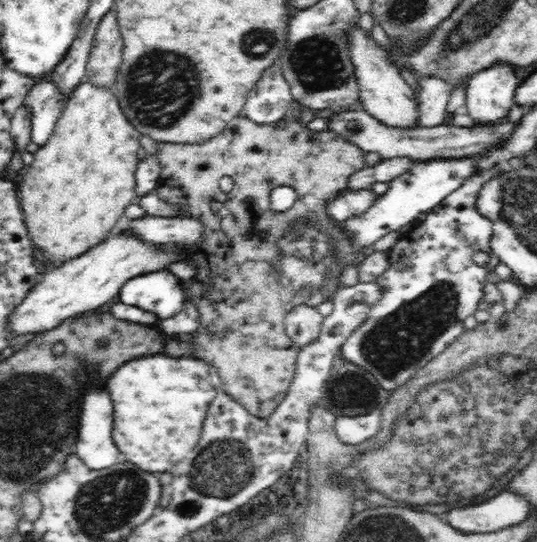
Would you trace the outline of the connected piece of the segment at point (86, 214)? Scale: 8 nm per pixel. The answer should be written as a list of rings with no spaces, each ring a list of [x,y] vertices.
[[[85,79],[70,93],[63,111],[60,113],[59,119],[55,122],[55,129],[51,134],[51,137],[49,137],[47,143],[41,146],[34,154],[34,161],[20,172],[16,179],[19,201],[23,208],[28,234],[31,237],[34,247],[37,247],[37,249],[42,251],[44,258],[50,265],[58,265],[57,263],[61,265],[64,261],[89,251],[94,245],[107,239],[107,237],[111,235],[111,231],[113,227],[115,227],[115,224],[124,219],[123,212],[125,207],[136,201],[135,193],[137,192],[138,185],[138,164],[141,163],[138,156],[141,149],[139,143],[141,136],[139,130],[127,121],[127,117],[123,117],[121,107],[119,107],[119,103],[117,103],[117,96],[115,96],[111,87],[99,86],[92,79]]]

